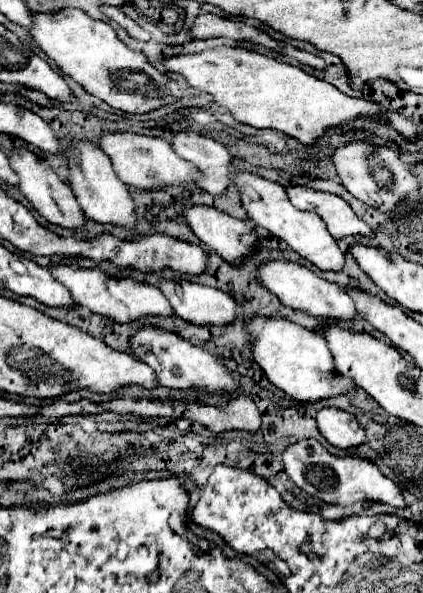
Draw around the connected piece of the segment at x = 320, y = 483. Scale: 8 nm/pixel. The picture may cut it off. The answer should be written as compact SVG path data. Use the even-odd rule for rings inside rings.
M299 440L295 446L289 446L283 452L283 464L287 476L309 496L319 498L325 504L341 504L349 506L355 502L381 502L391 504L395 508L407 508L401 490L389 478L385 478L379 468L363 458L345 456L337 458L329 454L317 440Z

